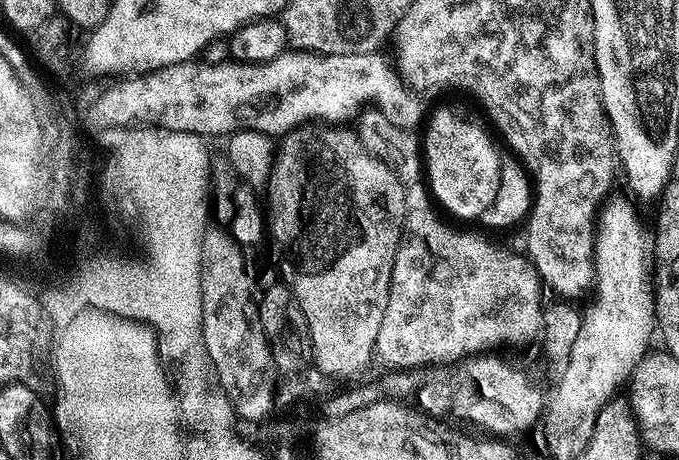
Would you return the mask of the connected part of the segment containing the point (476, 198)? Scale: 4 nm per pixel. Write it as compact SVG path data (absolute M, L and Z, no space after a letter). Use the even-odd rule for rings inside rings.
M440 108L432 117L428 120L428 129L422 133L422 160L426 165L426 176L428 172L428 184L432 187L432 192L436 195L436 200L445 208L448 212L453 212L456 216L461 216L464 220L476 220L480 217L482 212L486 210L491 203L494 202L494 198L498 194L498 182L500 181L500 157L502 155L501 149L496 149L496 144L494 141L488 137L488 132L484 128L479 128L476 124L471 124L468 120L463 120L456 112L451 112L448 108Z

